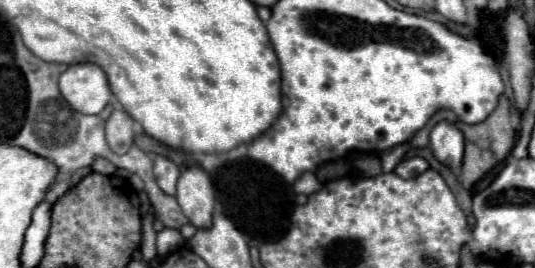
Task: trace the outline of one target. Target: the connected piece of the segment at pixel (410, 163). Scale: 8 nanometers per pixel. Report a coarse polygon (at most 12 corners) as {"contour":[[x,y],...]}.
{"contour":[[421,156],[399,162],[393,172],[401,178],[415,178],[429,168]]}

